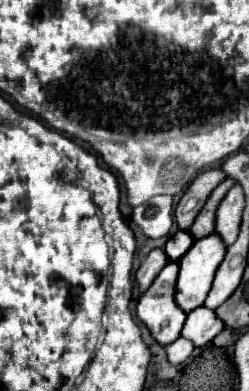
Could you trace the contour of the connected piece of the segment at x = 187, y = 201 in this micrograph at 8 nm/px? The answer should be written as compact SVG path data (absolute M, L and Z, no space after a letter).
M207 169L201 175L195 177L195 181L189 185L189 189L185 191L185 195L181 197L177 209L175 209L175 219L179 229L187 231L195 217L199 215L199 211L203 209L207 197L211 195L211 191L223 181L223 169Z

